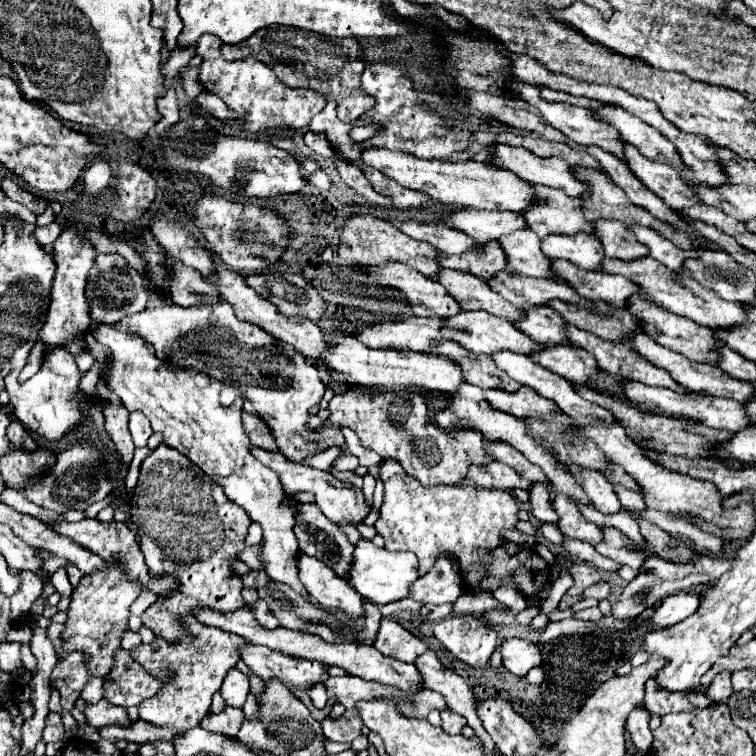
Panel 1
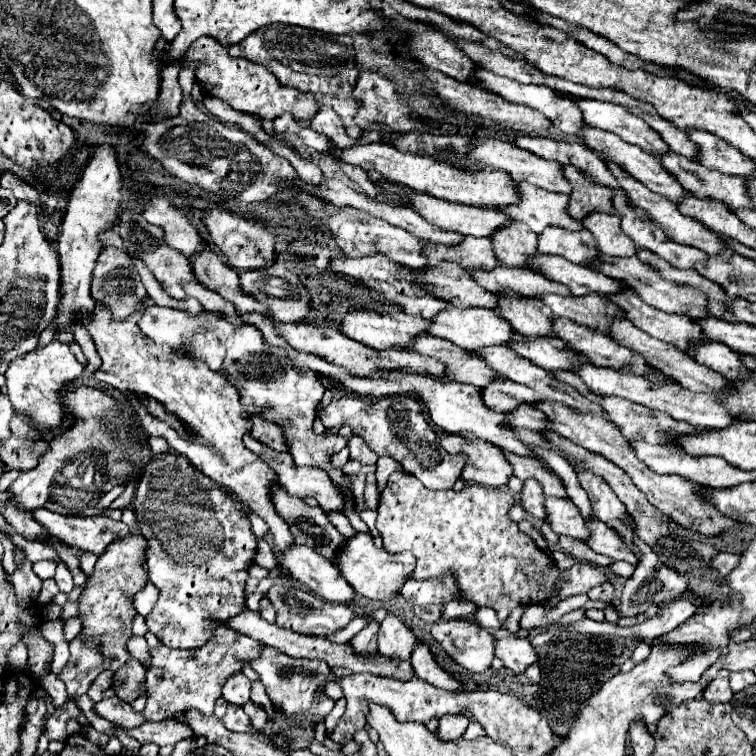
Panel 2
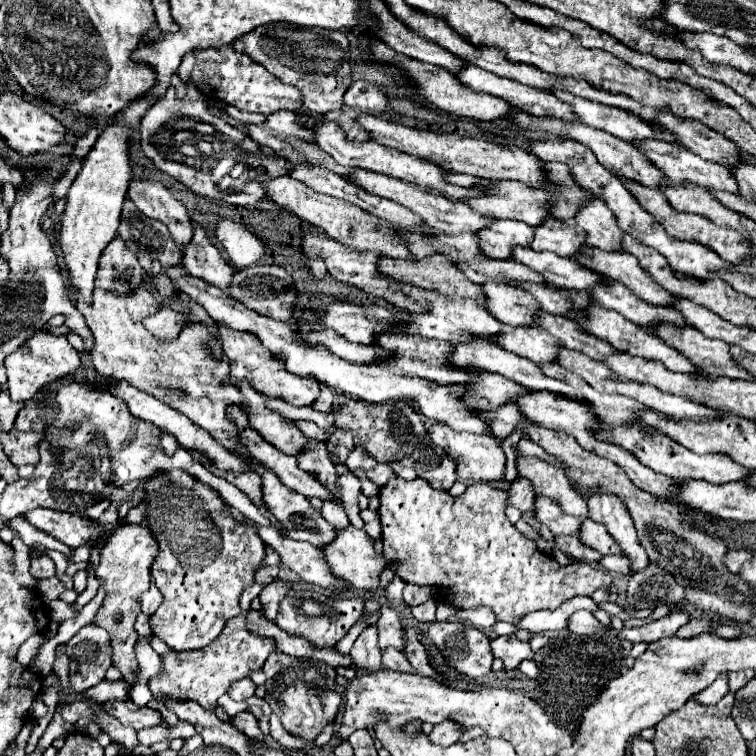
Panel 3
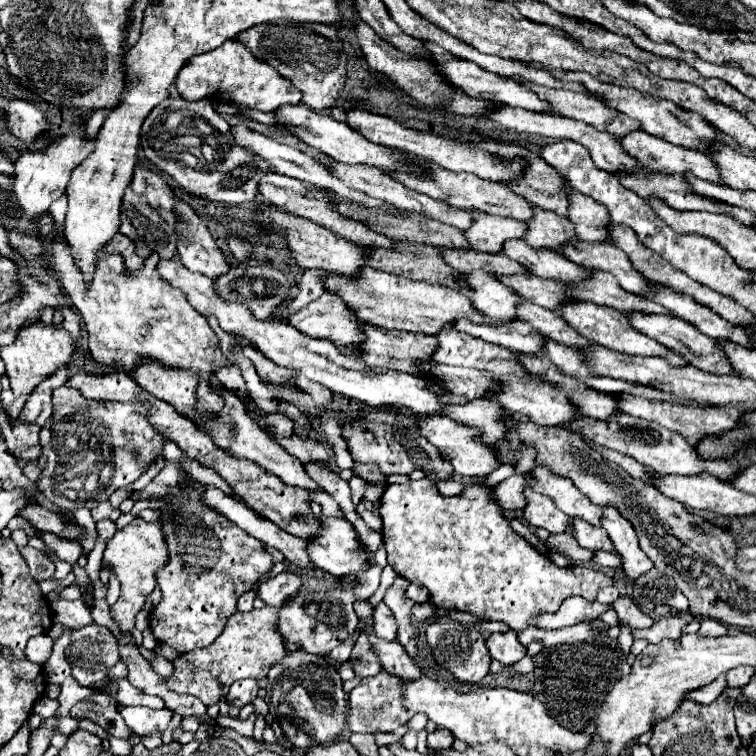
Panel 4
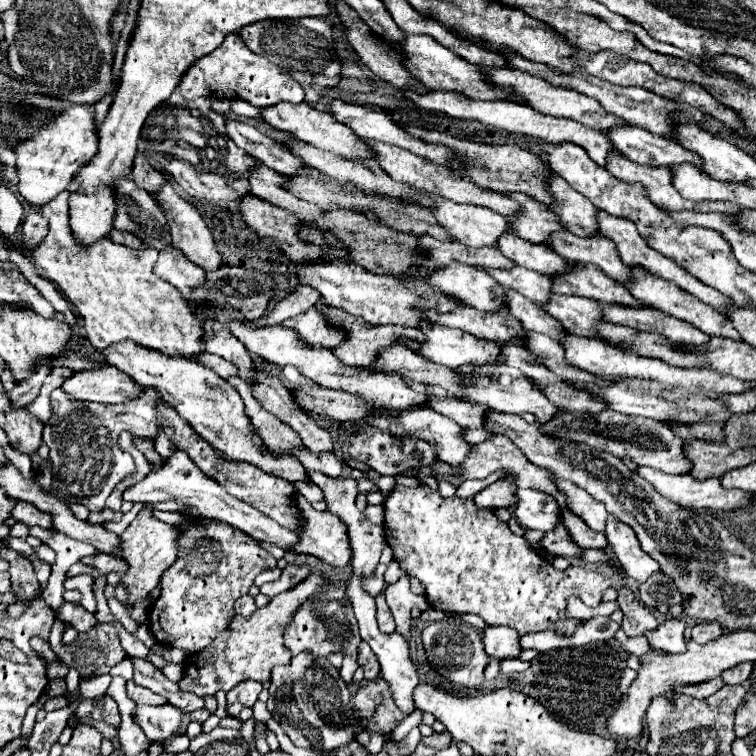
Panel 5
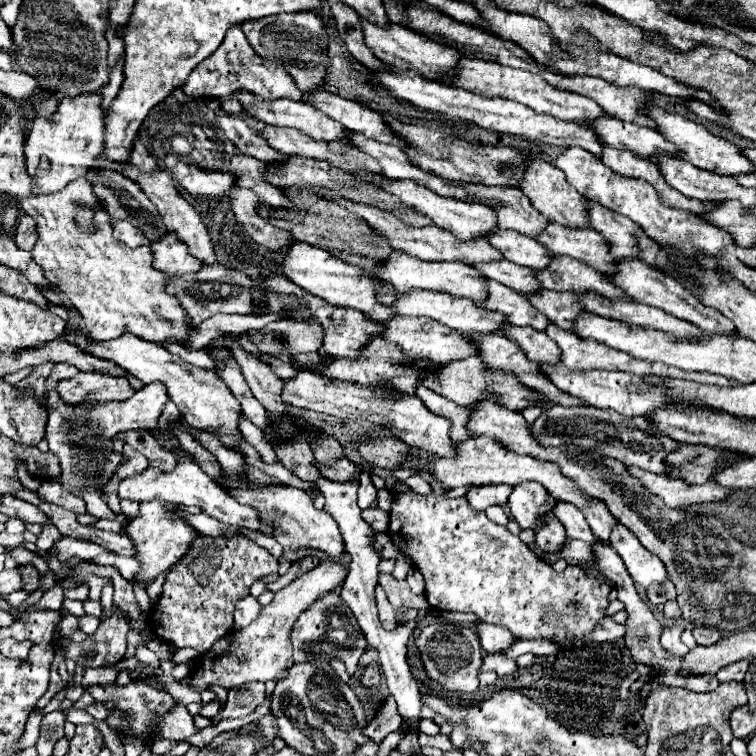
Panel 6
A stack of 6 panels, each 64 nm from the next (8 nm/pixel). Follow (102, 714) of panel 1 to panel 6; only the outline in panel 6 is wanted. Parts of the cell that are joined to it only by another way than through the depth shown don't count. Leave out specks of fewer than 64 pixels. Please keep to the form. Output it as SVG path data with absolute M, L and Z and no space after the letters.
M176 706L166 716L156 720L152 736L154 738L170 738L174 742L180 742L180 740L188 740L196 732L200 732L200 728L196 726L194 716L186 710L186 706Z

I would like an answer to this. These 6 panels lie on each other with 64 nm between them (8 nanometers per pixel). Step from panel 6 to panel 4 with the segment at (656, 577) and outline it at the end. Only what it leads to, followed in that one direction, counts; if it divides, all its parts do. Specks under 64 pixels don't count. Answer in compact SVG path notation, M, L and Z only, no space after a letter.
M604 506L602 528L608 532L608 536L614 544L614 550L620 554L622 570L628 578L636 580L636 576L642 576L644 572L654 568L652 560L648 560L648 556L644 556L644 552L640 550L638 536L634 532L632 524L626 518L622 518L618 510Z

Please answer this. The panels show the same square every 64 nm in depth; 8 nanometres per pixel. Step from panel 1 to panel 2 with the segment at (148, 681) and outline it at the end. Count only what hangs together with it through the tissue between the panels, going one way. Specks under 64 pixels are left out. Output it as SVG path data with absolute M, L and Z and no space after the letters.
M132 658L124 670L116 672L112 686L116 688L116 694L120 700L132 702L138 696L138 690L142 688L144 680L146 680L146 672L142 664L136 658Z

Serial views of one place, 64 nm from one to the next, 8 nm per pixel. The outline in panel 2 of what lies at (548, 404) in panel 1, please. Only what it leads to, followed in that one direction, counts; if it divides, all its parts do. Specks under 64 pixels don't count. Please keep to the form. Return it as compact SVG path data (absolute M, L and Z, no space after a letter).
M496 378L486 388L482 388L482 402L492 412L510 412L522 402L526 404L540 402L540 394L508 378Z

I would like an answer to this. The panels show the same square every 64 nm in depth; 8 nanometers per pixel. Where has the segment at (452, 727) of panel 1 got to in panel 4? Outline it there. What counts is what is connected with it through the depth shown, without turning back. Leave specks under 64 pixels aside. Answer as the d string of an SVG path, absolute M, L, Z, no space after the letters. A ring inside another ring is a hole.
M438 726L436 731L430 732L428 734L428 746L434 748L434 750L444 750L450 748L455 741L454 736L450 734L450 731L447 728ZM444 736L444 740L442 740ZM448 738L448 740L446 740Z

